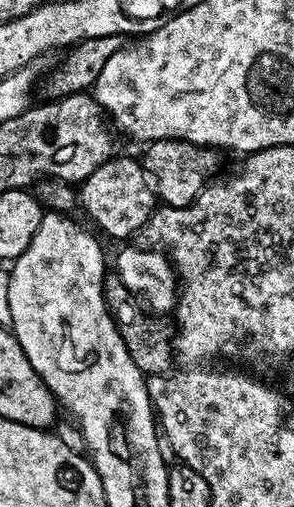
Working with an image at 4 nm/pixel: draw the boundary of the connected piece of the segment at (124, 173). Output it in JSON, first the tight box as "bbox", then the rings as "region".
{"bbox":[80,156,156,240],"region":[[[115,156],[109,158],[104,164],[100,164],[100,168],[96,168],[96,172],[92,172],[92,176],[88,176],[80,184],[80,210],[87,214],[104,233],[110,238],[126,238],[122,240],[130,240],[130,238],[139,233],[142,227],[154,213],[156,209],[156,195],[154,187],[149,178],[146,176],[142,163],[137,157],[121,158]]]}

